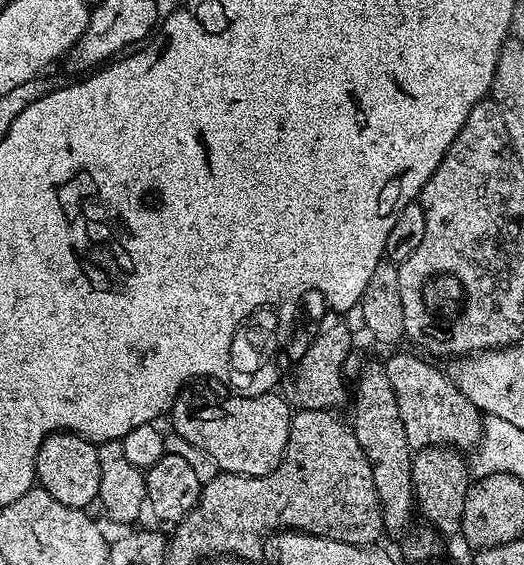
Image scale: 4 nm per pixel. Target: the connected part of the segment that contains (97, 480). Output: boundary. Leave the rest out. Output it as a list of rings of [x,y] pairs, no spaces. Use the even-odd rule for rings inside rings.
[[[60,431],[51,433],[41,443],[37,451],[35,475],[38,488],[49,491],[57,503],[65,503],[65,507],[86,510],[90,501],[94,502],[99,496],[101,483],[101,462],[99,450],[86,437],[78,433]]]

